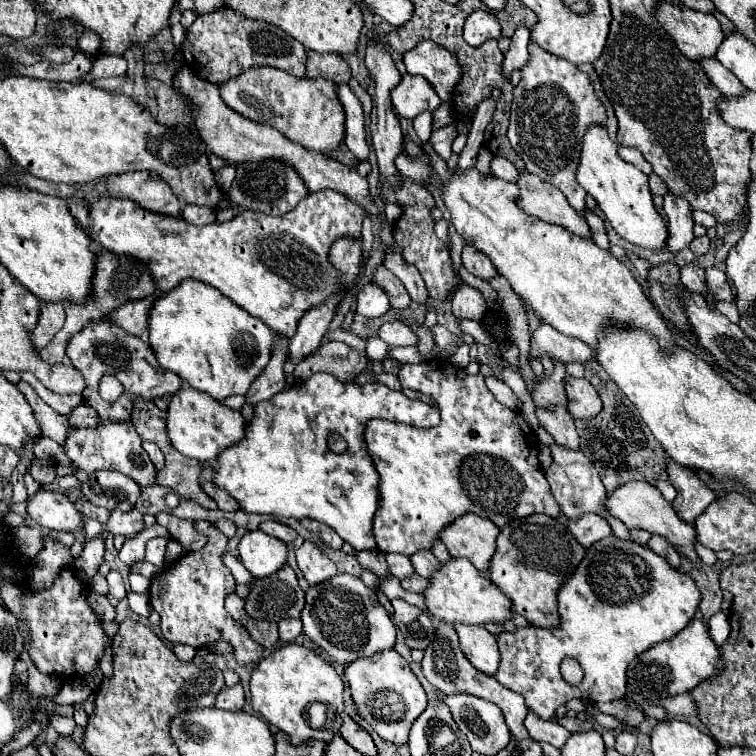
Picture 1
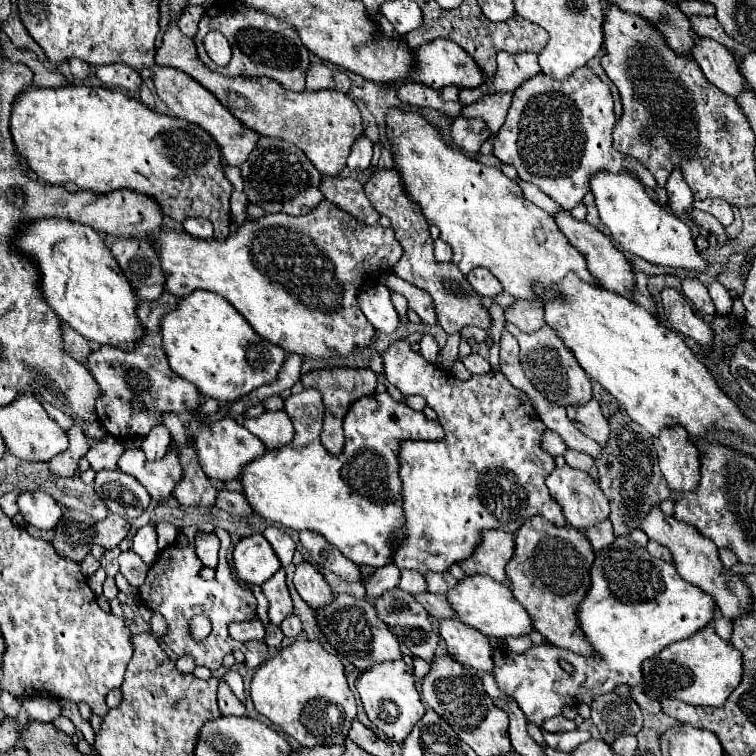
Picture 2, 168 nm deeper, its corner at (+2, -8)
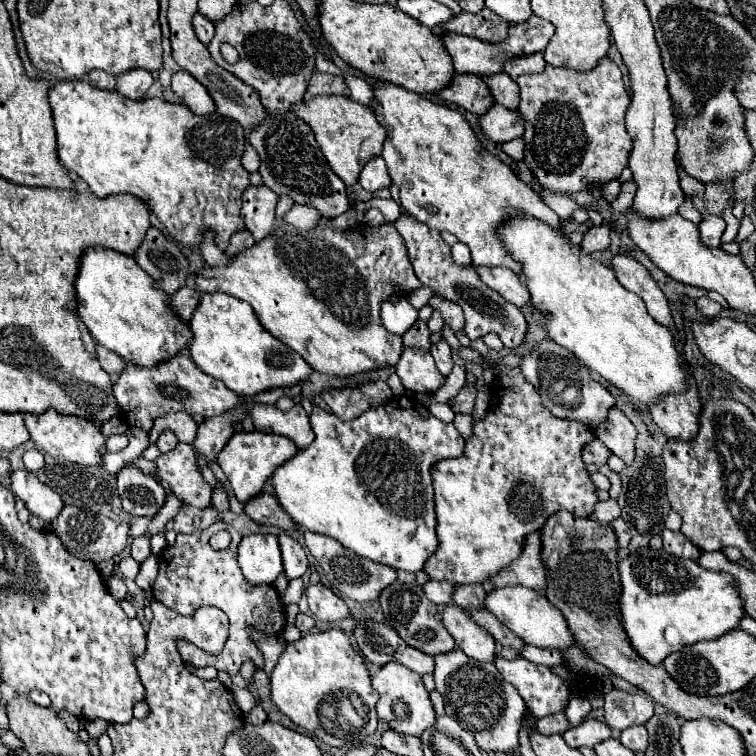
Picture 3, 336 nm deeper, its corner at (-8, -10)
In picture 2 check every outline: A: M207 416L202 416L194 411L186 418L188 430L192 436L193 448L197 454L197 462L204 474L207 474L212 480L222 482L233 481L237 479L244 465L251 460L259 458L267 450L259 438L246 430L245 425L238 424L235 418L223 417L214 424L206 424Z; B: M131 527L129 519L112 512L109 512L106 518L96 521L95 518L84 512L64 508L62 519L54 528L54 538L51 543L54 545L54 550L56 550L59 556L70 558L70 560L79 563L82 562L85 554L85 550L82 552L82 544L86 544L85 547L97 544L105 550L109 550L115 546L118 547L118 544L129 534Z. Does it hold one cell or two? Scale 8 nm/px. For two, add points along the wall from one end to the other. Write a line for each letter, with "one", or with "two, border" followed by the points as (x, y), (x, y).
A: one
B: one

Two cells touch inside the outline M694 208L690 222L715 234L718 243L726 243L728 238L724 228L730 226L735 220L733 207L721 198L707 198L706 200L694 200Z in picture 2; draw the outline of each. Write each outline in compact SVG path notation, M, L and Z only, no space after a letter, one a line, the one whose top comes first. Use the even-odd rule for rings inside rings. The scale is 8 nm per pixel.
M721 198L694 200L694 208L711 214L711 216L713 215L724 227L730 226L735 220L732 210L733 207Z
M695 209L691 213L690 222L700 225L705 231L713 233L717 236L718 243L727 242L727 233L724 230L724 226L716 219L713 215L707 214L706 212Z

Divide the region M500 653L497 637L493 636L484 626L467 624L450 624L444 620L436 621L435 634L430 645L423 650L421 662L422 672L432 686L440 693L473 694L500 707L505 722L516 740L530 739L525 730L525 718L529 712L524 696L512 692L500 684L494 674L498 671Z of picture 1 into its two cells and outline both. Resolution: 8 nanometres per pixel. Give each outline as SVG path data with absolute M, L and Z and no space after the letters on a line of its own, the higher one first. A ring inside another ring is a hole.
M444 620L436 621L432 643L423 650L421 665L426 680L432 686L435 686L440 693L444 695L459 693L473 694L473 696L477 696L482 700L496 704L502 710L505 722L512 736L516 740L530 739L524 724L529 712L524 696L508 690L508 688L496 680L495 676L484 674L484 672L480 672L475 666L472 666L472 663L464 657L462 650L460 650L458 636L453 624L444 622Z
M456 623L453 627L464 657L480 672L494 676L500 664L497 637L480 625Z

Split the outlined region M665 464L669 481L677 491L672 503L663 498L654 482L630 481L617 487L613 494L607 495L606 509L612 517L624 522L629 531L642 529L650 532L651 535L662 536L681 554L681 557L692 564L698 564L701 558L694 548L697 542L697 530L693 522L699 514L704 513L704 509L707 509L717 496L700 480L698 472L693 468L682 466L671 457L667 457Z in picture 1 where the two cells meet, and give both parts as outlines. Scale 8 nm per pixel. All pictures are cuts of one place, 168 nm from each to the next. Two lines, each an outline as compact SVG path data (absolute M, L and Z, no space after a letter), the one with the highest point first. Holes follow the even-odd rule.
M667 457L665 464L669 481L677 491L672 507L682 520L693 523L717 496L700 480L698 472L693 468L682 466L671 457Z
M630 481L616 488L613 494L607 495L606 509L612 517L624 522L629 531L642 529L650 532L651 535L662 536L670 543L681 557L686 558L692 564L701 562L698 552L696 552L697 530L696 525L682 520L672 503L663 498L654 482L651 481Z

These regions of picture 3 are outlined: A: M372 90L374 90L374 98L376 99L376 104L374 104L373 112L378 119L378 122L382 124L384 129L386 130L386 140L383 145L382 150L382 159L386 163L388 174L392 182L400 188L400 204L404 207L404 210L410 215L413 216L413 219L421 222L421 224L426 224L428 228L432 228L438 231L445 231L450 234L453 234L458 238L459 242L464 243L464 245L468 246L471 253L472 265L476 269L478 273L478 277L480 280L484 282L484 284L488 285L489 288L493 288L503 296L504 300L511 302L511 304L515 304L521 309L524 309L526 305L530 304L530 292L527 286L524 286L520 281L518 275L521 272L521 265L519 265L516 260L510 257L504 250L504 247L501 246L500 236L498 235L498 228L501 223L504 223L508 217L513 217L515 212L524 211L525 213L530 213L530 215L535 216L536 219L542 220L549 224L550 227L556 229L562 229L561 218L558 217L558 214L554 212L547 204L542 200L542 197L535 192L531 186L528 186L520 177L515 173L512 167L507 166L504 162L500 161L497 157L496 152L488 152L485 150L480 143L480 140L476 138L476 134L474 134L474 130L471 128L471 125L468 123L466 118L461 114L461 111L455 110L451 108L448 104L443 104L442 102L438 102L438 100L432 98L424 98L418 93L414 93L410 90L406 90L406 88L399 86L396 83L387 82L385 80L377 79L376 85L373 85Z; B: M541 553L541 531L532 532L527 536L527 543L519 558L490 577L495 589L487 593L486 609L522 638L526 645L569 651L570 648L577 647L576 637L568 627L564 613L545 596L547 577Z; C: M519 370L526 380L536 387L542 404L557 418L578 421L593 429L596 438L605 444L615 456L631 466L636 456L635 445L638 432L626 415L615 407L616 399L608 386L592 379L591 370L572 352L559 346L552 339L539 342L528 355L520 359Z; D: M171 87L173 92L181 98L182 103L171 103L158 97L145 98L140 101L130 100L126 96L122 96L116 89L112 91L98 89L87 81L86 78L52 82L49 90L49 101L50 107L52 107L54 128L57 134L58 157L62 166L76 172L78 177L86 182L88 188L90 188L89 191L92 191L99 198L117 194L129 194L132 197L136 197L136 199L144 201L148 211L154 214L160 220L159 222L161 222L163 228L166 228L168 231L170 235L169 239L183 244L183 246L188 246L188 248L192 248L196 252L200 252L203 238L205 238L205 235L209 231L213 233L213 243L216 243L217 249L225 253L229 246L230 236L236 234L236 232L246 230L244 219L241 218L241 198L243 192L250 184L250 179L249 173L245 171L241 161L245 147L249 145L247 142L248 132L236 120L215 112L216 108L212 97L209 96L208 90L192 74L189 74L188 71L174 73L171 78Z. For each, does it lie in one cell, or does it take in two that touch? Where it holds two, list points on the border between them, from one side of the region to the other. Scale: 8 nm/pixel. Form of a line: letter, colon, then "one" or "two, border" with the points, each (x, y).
A: two, border (473, 265), (493, 266), (498, 264), (509, 267), (517, 275)
B: two, border (495, 587), (518, 584), (543, 592)
C: two, border (614, 407), (608, 411), (607, 420), (593, 429)
D: two, border (182, 103), (185, 103), (199, 115), (214, 112)

